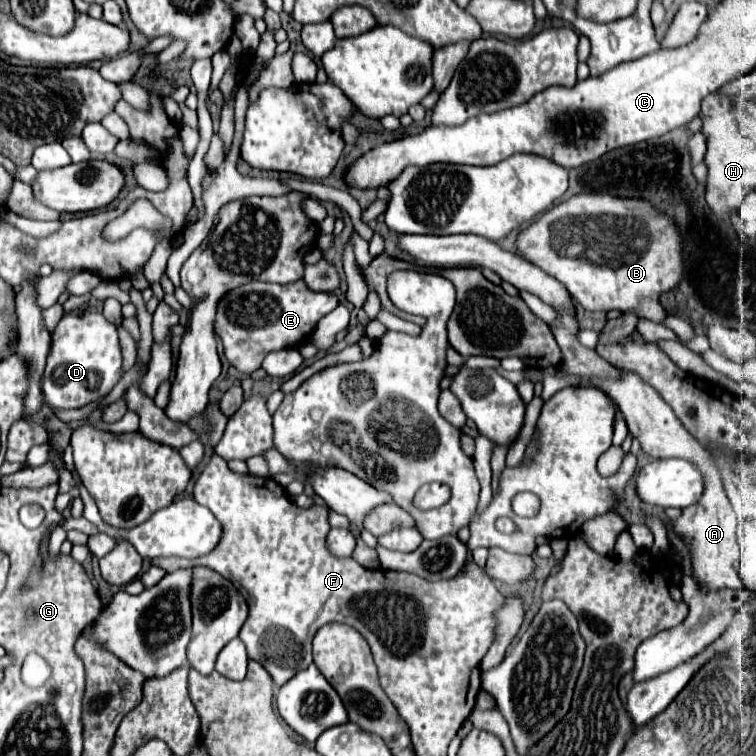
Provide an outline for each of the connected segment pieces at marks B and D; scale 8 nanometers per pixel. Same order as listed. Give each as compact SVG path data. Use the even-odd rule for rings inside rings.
M609 193L573 195L525 227L515 245L527 261L559 279L587 311L607 313L617 309L659 323L665 319L659 297L677 289L683 279L683 237L675 233L669 217L655 213L649 201L635 197L625 199ZM585 257L597 257L601 261L591 263Z
M65 313L53 333L53 349L47 357L43 395L47 407L79 409L107 395L121 379L121 347L117 329L101 313Z

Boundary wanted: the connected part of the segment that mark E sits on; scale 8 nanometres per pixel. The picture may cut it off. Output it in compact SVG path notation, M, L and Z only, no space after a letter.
M251 281L227 293L217 307L215 333L221 337L225 357L241 373L259 369L263 359L281 349L301 347L311 339L317 321L339 305L335 293L315 293L303 281L275 285Z

